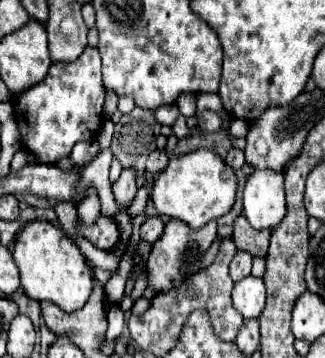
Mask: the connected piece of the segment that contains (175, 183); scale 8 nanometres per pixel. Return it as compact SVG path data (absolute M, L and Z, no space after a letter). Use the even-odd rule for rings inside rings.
M198 149L170 159L166 171L162 171L154 183L152 203L158 215L178 219L188 227L200 229L210 219L218 219L232 209L236 201L236 189L238 189L236 171L228 167L218 153L210 149Z

